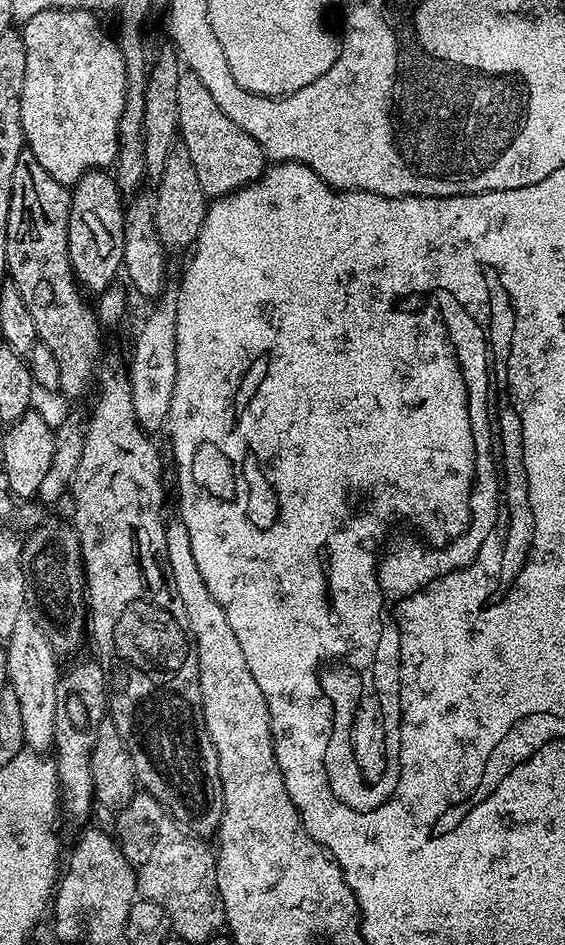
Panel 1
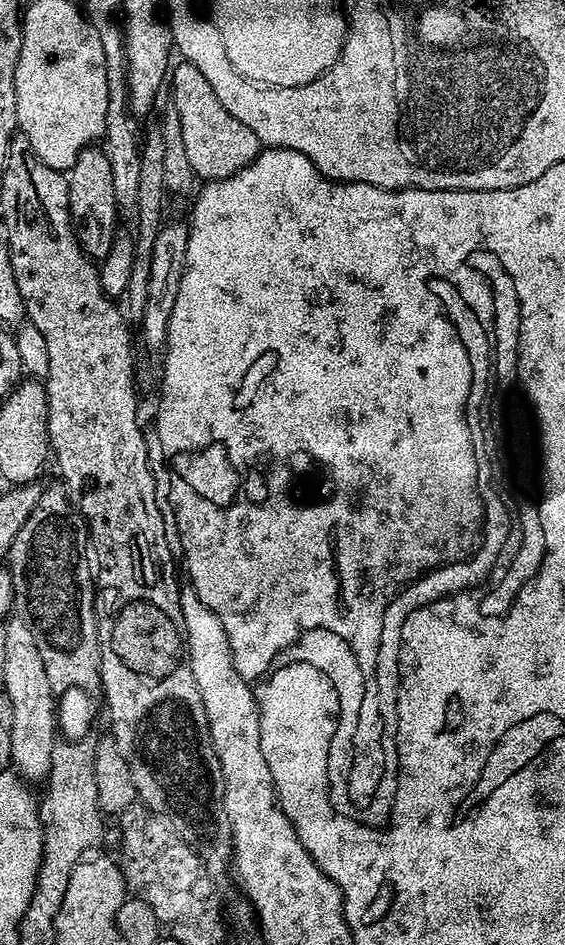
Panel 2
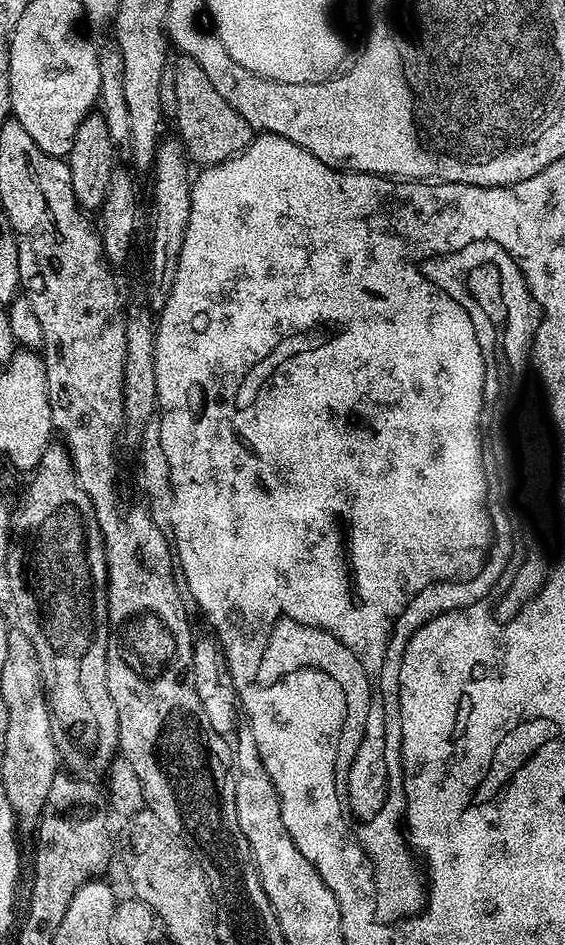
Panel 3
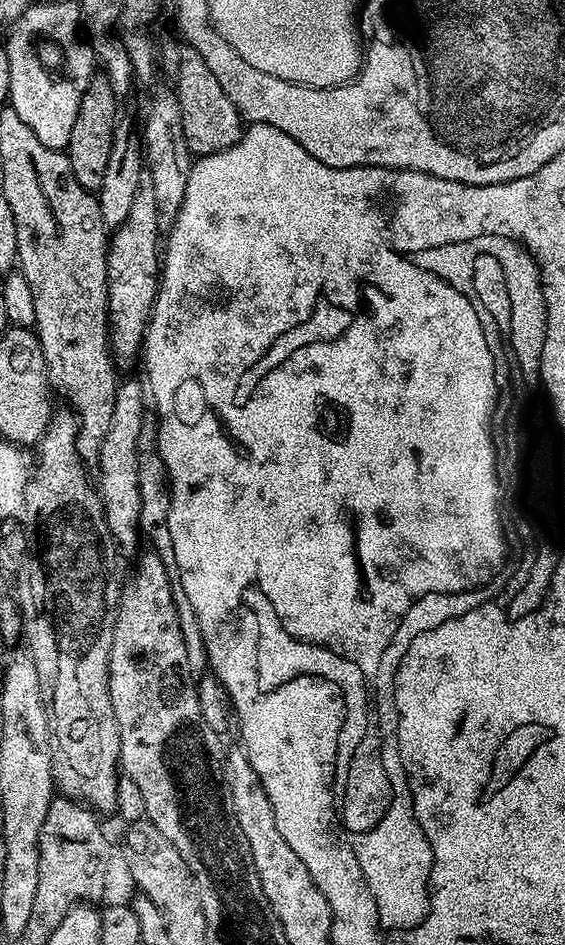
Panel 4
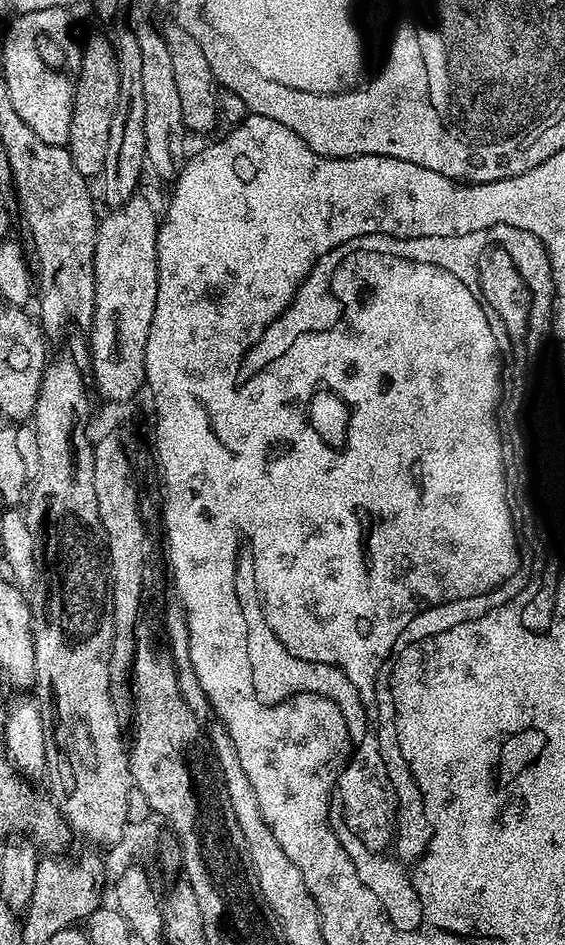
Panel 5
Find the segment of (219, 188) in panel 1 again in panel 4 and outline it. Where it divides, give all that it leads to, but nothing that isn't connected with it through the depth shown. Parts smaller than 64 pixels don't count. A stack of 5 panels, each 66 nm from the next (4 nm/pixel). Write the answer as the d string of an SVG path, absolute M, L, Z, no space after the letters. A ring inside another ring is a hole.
M184 46L179 55L178 74L174 78L174 93L182 114L182 130L185 142L192 154L197 157L209 156L215 152L226 150L240 140L242 117L240 111L230 102L230 98L222 90L218 78L210 71L210 66L202 59L198 50Z

